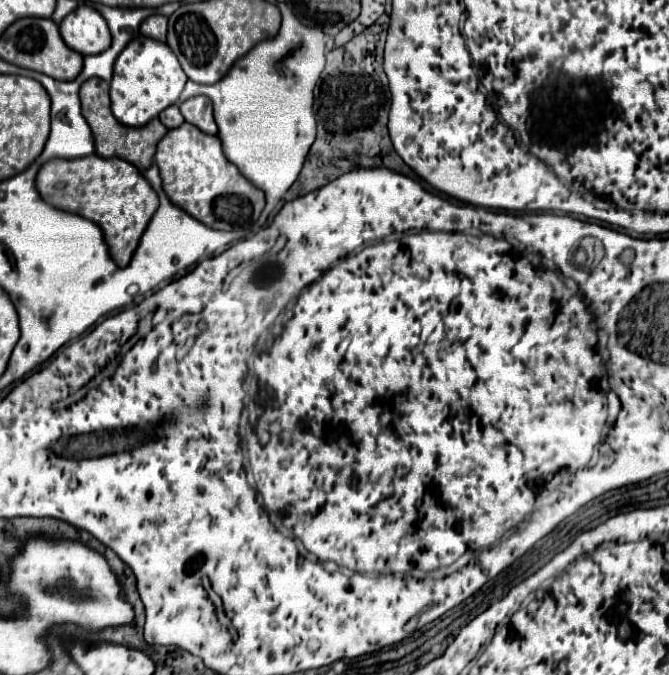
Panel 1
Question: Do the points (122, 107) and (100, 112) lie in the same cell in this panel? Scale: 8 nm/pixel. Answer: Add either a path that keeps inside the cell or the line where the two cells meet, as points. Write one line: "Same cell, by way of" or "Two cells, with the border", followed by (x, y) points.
Two cells, with the border (110, 83), (111, 111), (121, 125), (125, 127), (143, 127), (143, 125), (147, 125), (153, 119), (158, 118)

